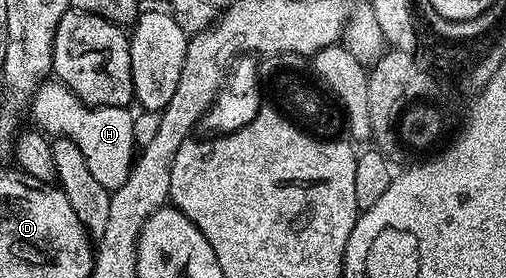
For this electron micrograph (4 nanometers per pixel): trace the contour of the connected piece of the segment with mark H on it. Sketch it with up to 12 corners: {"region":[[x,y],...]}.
{"region":[[44,80],[34,125],[73,140],[101,188],[125,184],[137,158],[135,114],[86,106]]}

